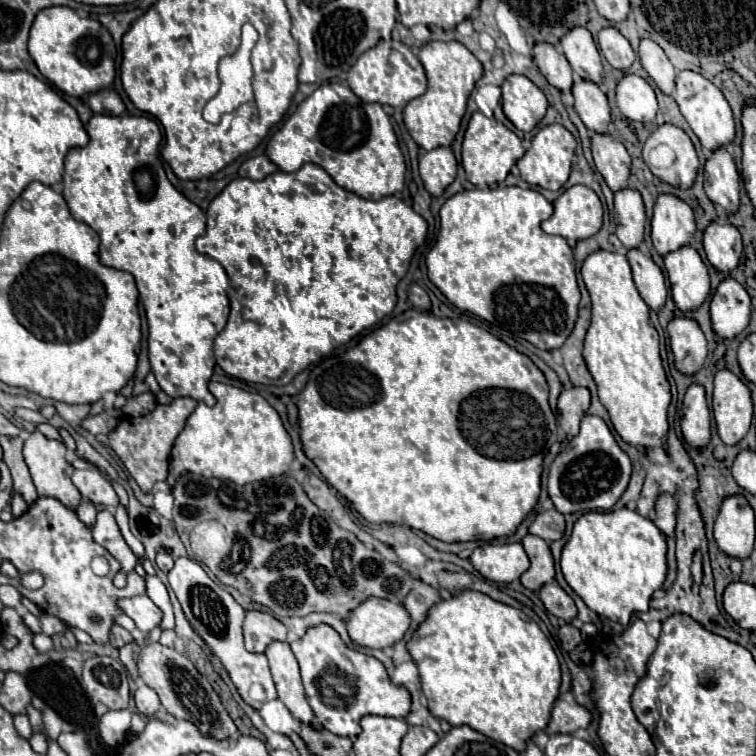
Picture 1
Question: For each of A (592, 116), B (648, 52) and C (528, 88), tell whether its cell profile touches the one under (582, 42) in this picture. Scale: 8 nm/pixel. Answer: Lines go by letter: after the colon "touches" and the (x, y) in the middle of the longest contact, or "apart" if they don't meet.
A: touches (587, 80)
B: apart
C: apart

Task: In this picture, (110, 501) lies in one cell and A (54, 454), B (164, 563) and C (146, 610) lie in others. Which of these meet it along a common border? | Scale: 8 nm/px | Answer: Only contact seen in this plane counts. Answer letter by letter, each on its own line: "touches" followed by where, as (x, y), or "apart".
A: touches (74, 484)
B: apart
C: apart

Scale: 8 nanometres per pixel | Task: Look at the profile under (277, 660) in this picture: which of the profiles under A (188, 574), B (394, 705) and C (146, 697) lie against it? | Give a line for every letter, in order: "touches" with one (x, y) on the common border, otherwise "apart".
A: touches (271, 674)
B: touches (301, 680)
C: apart

